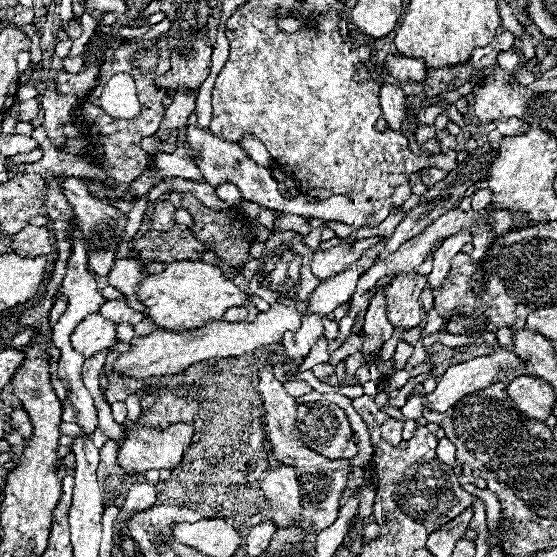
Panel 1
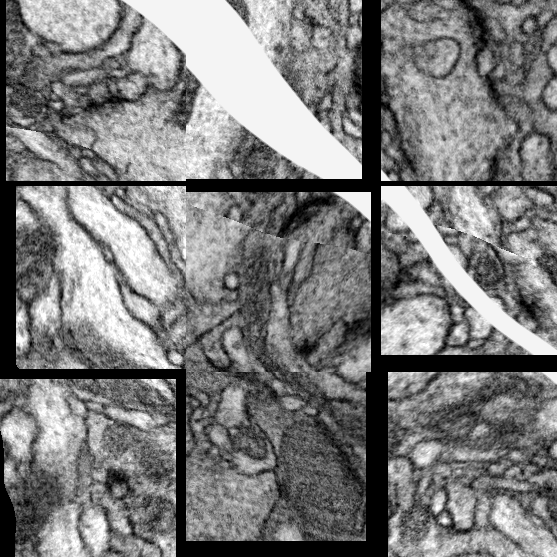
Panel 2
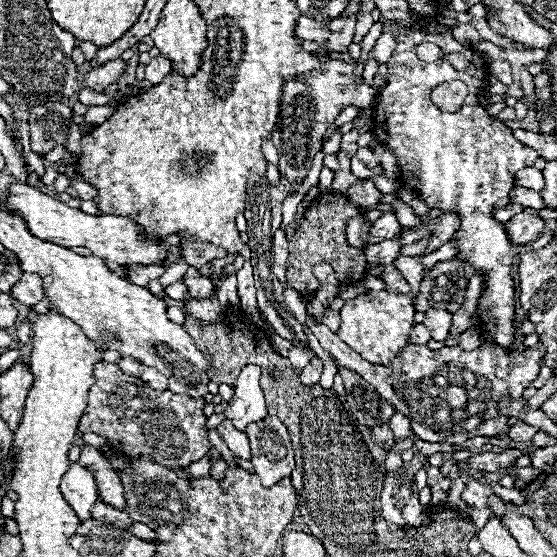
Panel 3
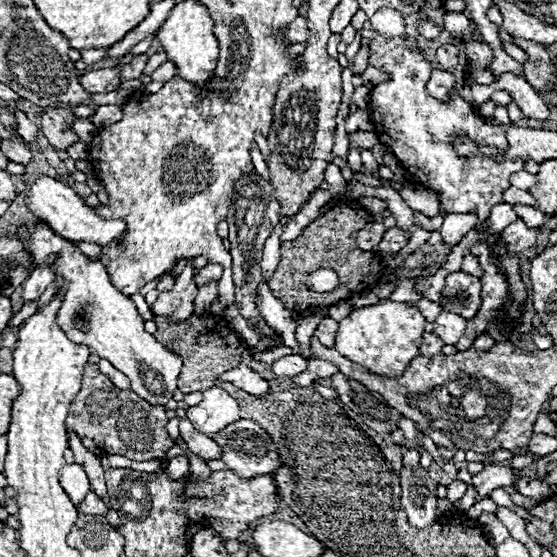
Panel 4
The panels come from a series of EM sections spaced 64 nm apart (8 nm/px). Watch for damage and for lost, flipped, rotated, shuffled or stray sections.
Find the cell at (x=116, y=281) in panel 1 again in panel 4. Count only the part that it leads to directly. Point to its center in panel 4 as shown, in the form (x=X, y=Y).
(x=456, y=226)

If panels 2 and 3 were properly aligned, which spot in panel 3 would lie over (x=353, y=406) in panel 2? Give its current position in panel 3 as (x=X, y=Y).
(x=361, y=376)

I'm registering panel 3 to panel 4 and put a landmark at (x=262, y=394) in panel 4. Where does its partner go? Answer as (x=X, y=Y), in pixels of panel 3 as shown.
(x=285, y=388)

